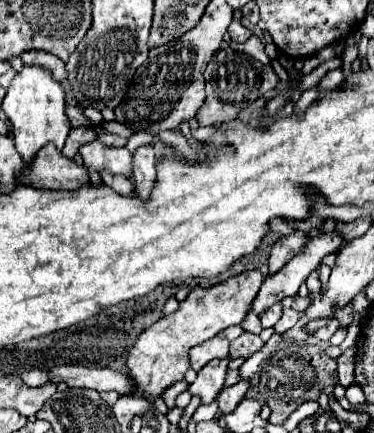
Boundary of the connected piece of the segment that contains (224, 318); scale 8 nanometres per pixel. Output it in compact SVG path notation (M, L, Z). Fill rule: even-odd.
M247 270L209 288L197 286L181 302L177 312L163 316L153 326L143 330L127 356L127 374L133 380L133 394L155 400L163 396L171 384L183 380L185 372L189 370L189 348L213 338L229 326L241 324L261 284L263 274L259 270Z

